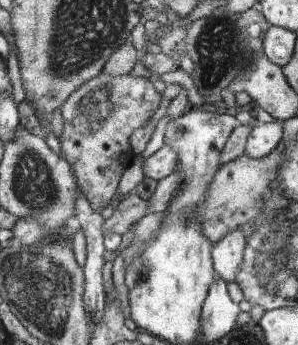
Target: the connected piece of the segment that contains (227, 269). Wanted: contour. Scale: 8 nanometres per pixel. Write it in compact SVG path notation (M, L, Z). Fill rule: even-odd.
M233 231L231 235L225 235L219 243L215 243L213 252L214 271L225 283L235 283L237 273L241 267L245 247L245 235L241 231Z

